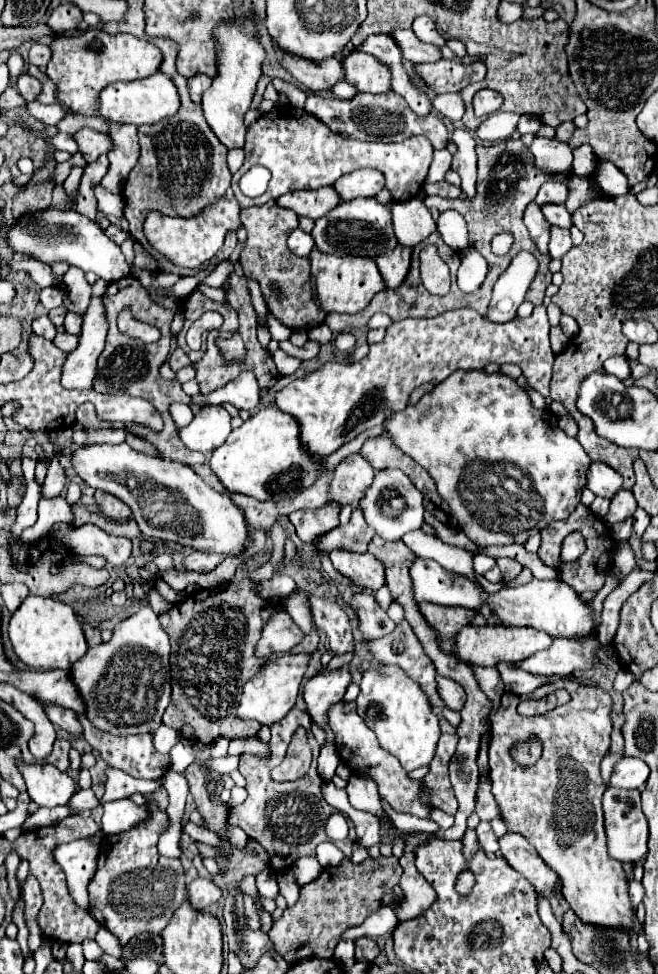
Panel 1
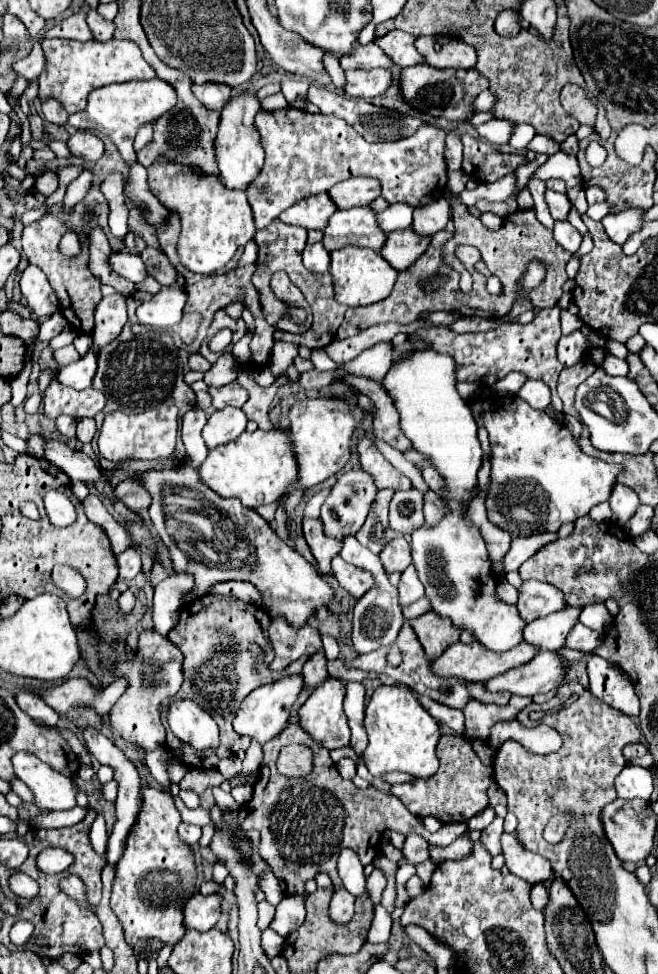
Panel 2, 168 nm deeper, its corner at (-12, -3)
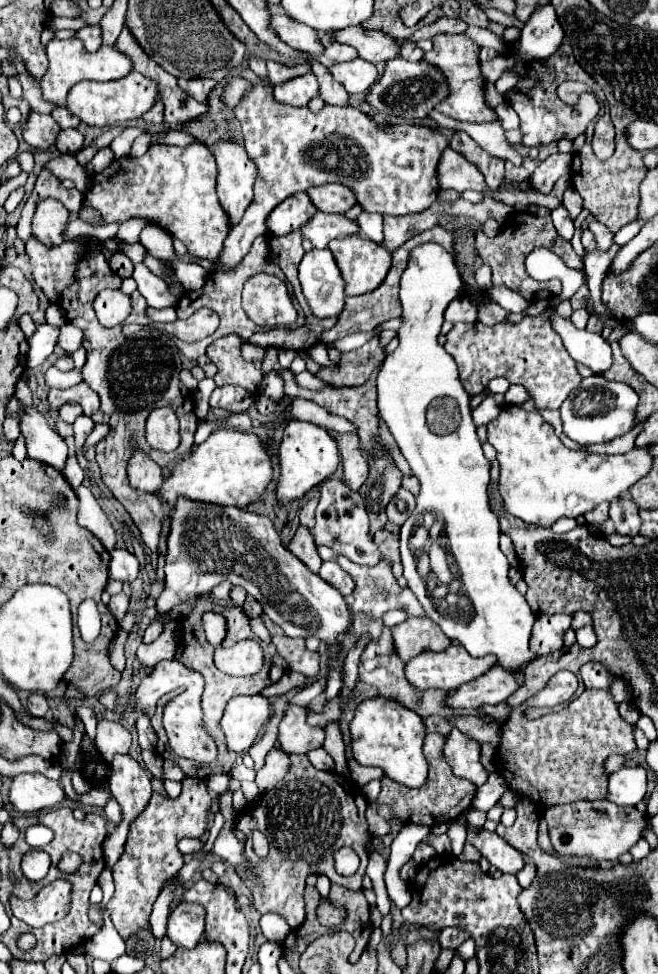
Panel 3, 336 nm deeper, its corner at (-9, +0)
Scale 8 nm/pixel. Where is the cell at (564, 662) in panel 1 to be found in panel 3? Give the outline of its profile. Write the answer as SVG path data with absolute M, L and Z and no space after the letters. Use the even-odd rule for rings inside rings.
M494 665L478 679L462 685L458 691L448 695L444 705L452 709L478 709L482 705L496 705L500 701L506 701L518 687L520 683L512 671L502 671L502 667Z

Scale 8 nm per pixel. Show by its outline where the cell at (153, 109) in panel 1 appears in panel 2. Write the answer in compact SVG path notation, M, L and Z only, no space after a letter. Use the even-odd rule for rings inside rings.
M159 78L111 84L111 86L93 90L89 94L87 108L77 114L71 114L67 124L77 130L87 130L87 132L97 132L97 134L109 136L115 142L117 150L121 152L121 158L125 160L127 168L131 170L131 166L137 161L133 143L139 126L153 124L157 118L167 114L167 110L173 110L175 102L177 102L175 88L169 82L161 82Z

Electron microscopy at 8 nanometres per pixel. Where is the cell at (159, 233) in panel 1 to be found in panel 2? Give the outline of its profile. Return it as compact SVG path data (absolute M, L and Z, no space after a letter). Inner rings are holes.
M159 158L149 168L149 187L152 194L167 208L179 214L181 236L177 242L179 262L195 274L213 274L225 266L239 246L245 246L255 236L255 218L245 192L227 190L219 178L203 178L195 170L177 166Z

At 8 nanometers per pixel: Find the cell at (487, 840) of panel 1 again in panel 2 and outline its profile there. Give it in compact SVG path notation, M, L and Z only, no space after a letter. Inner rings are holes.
M499 816L481 832L481 842L491 852L491 856L501 854L501 834L503 834L503 818Z

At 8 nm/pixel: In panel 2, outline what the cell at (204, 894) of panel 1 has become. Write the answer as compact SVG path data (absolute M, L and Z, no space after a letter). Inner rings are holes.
M193 894L183 910L185 926L195 930L213 928L221 916L221 904L223 904L221 894L209 894L209 896Z

